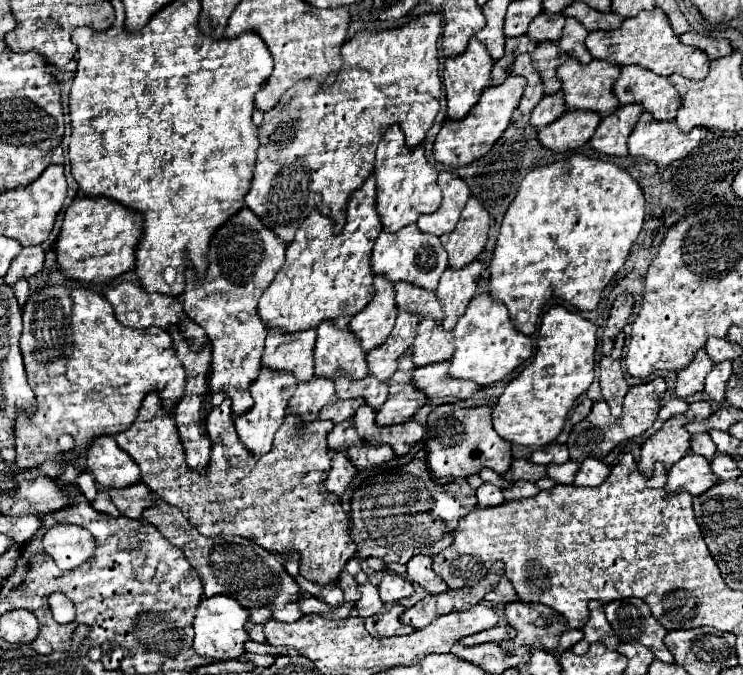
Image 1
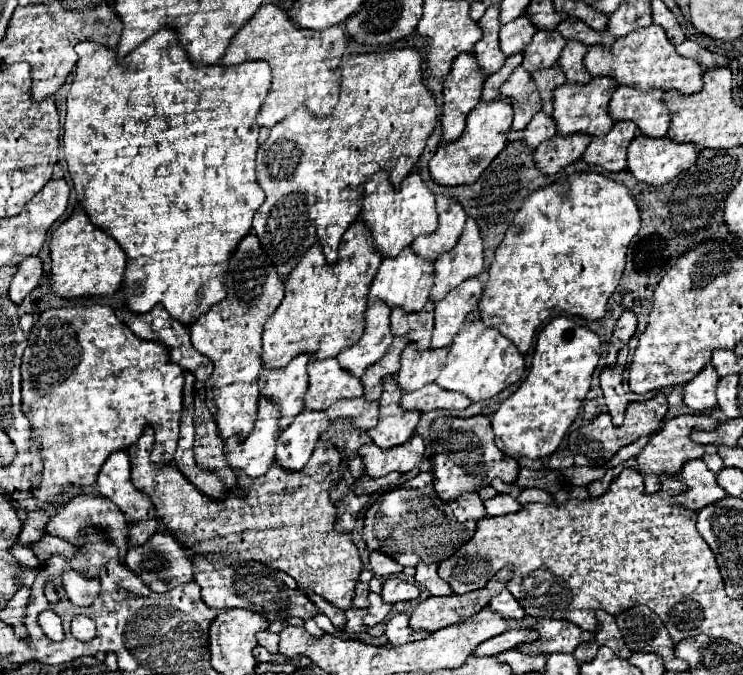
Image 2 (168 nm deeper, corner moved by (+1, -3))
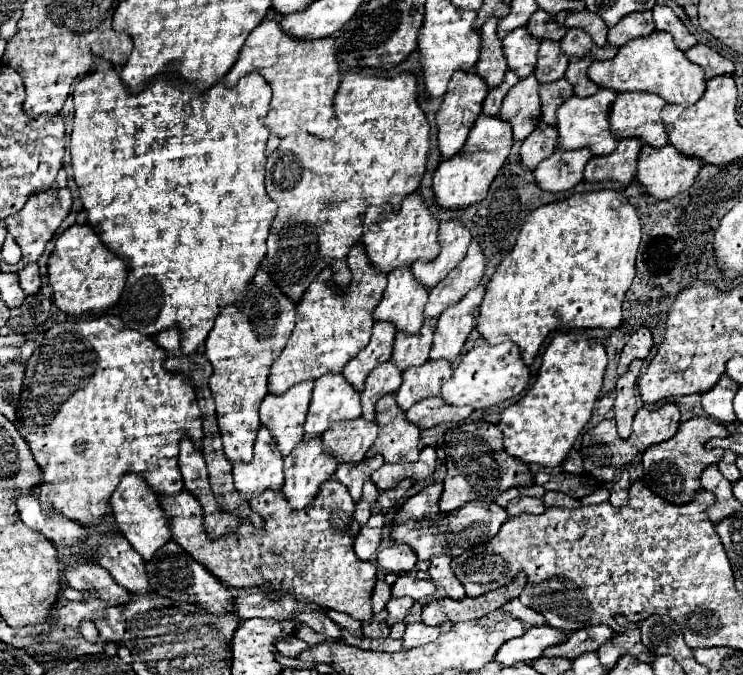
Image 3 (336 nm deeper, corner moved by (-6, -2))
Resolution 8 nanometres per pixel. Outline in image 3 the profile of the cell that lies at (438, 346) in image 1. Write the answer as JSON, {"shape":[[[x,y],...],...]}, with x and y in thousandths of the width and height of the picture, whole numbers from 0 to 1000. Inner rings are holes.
{"shape":[[[600,530],[579,533],[568,542],[552,542],[544,548],[544,566],[533,581],[533,596],[541,607],[549,607],[557,596],[592,584],[598,563],[608,557],[608,536]]]}

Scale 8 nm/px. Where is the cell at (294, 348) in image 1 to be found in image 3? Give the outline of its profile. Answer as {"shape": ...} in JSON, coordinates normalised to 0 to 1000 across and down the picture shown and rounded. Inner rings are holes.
{"shape":[[[420,563],[390,572],[382,584],[358,584],[350,599],[350,625],[366,640],[380,676],[390,673],[393,661],[409,646],[409,619],[417,599]]]}

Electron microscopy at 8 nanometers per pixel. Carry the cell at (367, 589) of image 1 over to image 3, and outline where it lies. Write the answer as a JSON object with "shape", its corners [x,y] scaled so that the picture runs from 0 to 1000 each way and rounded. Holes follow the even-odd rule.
{"shape":[[[525,886],[522,895],[520,895],[520,907],[522,907],[520,921],[522,921],[522,927],[544,919],[544,913],[555,901],[555,895],[557,895],[555,886]]]}

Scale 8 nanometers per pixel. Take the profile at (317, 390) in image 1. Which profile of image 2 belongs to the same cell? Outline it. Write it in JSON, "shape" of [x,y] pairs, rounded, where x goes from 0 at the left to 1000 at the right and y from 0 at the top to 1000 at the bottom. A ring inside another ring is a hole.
{"shape":[[[405,609],[373,650],[373,686],[386,698],[405,698],[440,633],[435,609]]]}

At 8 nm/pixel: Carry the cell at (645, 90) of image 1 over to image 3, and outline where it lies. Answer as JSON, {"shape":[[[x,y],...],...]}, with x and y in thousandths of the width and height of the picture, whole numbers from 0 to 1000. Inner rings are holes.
{"shape":[[[834,136],[824,154],[821,193],[829,204],[856,201],[869,213],[891,219],[899,213],[896,187],[888,175],[894,145],[872,136]]]}

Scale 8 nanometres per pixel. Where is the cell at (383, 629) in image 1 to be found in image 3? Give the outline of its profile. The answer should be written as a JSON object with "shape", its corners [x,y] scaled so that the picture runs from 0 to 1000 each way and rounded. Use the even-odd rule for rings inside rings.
{"shape":[[[571,921],[546,924],[546,936],[544,936],[544,942],[541,942],[541,954],[544,954],[544,960],[560,960],[560,957],[584,951],[592,939],[603,936],[606,927],[608,927],[608,924],[598,924],[598,927],[590,927],[590,930],[573,927]]]}

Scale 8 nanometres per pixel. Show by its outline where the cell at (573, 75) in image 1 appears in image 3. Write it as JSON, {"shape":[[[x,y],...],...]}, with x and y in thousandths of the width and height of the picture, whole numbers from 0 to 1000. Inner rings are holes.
{"shape":[[[805,130],[805,136],[791,142],[791,145],[781,145],[781,142],[762,145],[751,160],[751,184],[748,184],[751,199],[754,199],[751,219],[754,222],[773,222],[773,219],[786,219],[789,216],[802,231],[821,228],[832,213],[829,201],[821,193],[821,181],[818,181],[818,175],[821,175],[818,163],[824,160],[824,151],[829,148],[829,139],[832,136],[826,136],[821,130]]]}

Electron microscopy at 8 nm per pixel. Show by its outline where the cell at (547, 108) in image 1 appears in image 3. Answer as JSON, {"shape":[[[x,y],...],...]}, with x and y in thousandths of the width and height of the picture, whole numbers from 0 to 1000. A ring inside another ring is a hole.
{"shape":[[[727,181],[719,196],[703,210],[700,219],[700,237],[711,252],[719,252],[727,237],[738,234],[751,213],[751,193],[748,187]]]}

